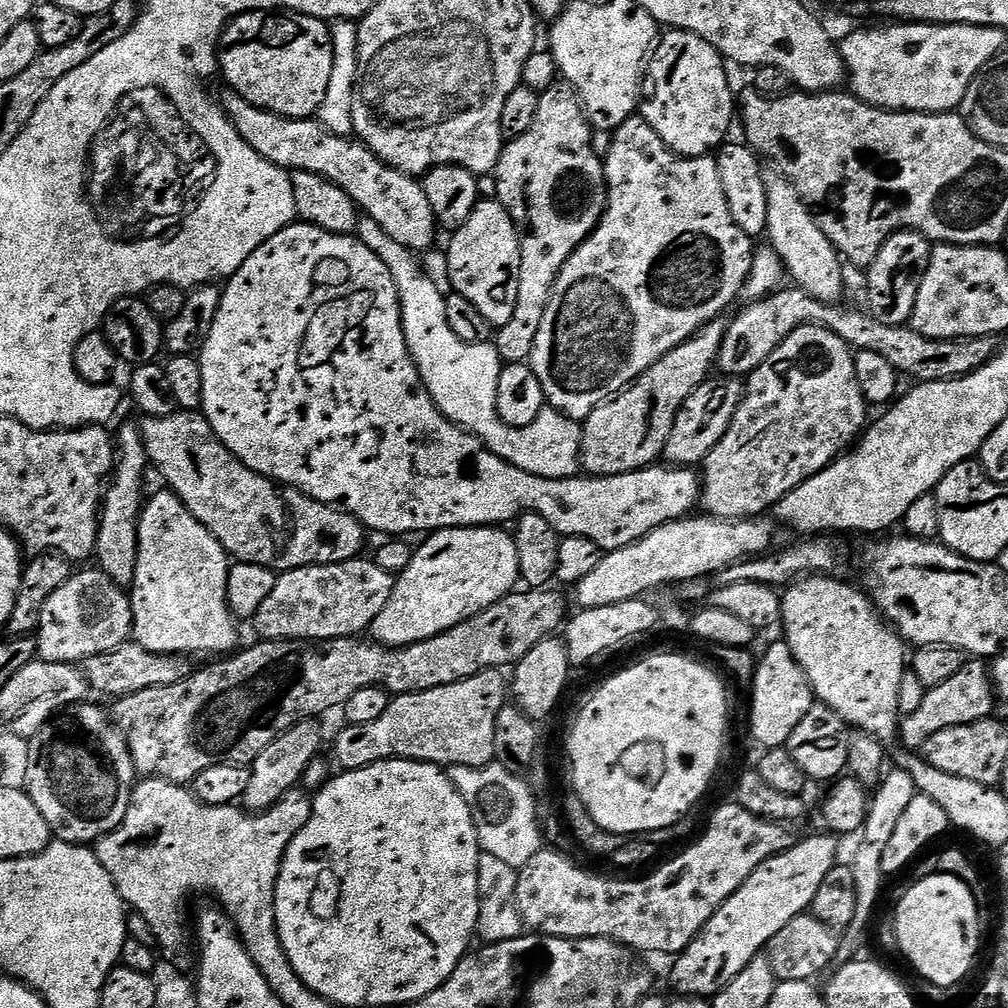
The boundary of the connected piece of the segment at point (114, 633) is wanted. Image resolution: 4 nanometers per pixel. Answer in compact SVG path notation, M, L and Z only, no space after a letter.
M93 570L93 572L77 571L66 582L66 586L58 586L54 594L42 606L40 627L34 639L38 649L39 659L59 664L79 665L85 660L94 658L94 654L106 654L115 648L121 648L129 643L132 634L132 598L125 589L119 588L106 573Z

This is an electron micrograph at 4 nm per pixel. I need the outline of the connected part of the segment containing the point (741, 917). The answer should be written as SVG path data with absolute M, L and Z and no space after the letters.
M832 834L823 835L808 836L801 844L793 843L777 856L771 856L769 860L759 864L750 874L750 878L746 878L740 889L714 914L714 918L706 922L706 926L690 942L690 946L686 946L686 950L673 959L676 961L672 964L672 984L680 996L715 996L730 981L738 978L738 974L742 974L742 970L750 966L755 956L761 955L767 949L774 934L778 934L778 930L782 930L786 922L805 915L811 909L814 894L818 894L818 886L822 886L822 878L826 878L826 874L830 874L830 870L838 863L837 837Z

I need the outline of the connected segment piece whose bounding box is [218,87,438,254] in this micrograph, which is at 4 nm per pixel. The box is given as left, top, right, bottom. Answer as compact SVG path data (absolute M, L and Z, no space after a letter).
M225 87L223 91L218 96L220 107L230 118L234 130L238 130L238 134L242 134L245 142L262 154L266 162L292 172L313 172L326 178L341 188L363 215L374 218L398 246L423 254L435 245L432 243L436 240L438 225L419 179L384 163L363 142L328 132L319 119L287 120L285 116L256 108L232 88Z

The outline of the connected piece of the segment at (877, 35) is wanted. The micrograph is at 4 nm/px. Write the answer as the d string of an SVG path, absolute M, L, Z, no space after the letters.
M892 22L889 28L860 28L852 32L843 41L839 41L840 56L844 60L846 80L850 87L851 95L857 96L863 104L869 104L875 108L887 108L890 112L951 112L959 109L964 102L964 95L968 92L970 82L981 70L987 66L995 56L1006 47L1005 29L987 28L986 26L973 26L973 24L914 24L911 22Z

